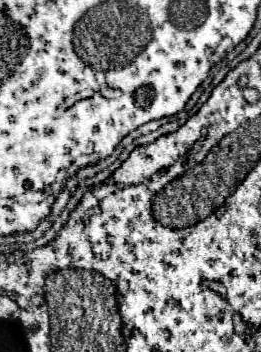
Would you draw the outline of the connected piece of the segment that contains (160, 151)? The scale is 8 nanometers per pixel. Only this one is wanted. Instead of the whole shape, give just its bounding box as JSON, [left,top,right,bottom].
[112,122,201,186]

